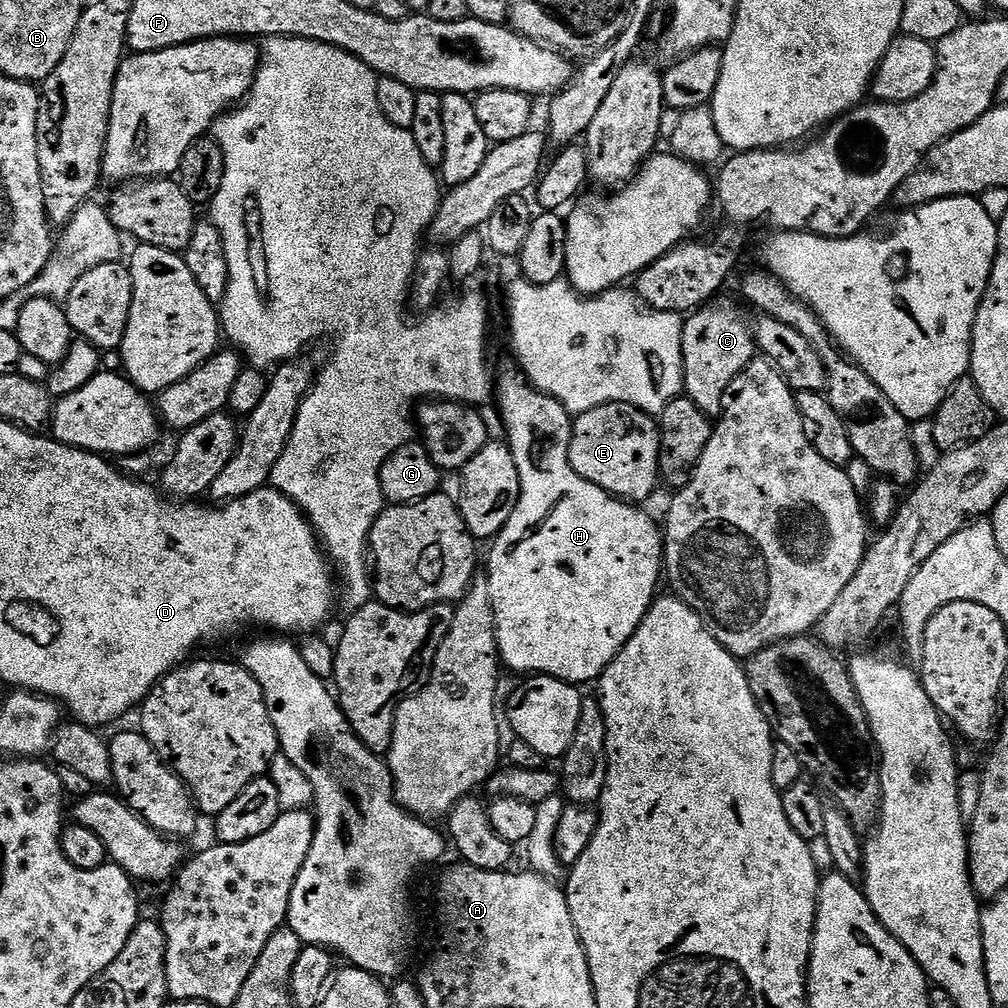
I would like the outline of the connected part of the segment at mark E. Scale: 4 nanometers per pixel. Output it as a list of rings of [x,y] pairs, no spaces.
[[[603,404],[575,417],[568,440],[568,460],[582,478],[602,486],[612,496],[629,502],[644,502],[659,482],[660,430],[647,412],[629,404]]]

